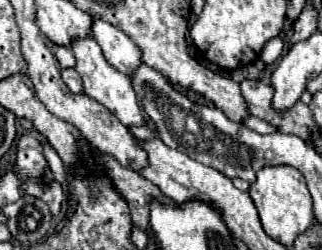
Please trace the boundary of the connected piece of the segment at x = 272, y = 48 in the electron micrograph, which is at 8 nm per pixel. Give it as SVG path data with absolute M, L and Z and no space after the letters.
M273 38L273 40L269 40L269 42L263 46L263 50L261 50L261 60L263 60L265 64L271 64L271 62L275 62L275 60L281 56L281 52L283 52L283 42L281 42L279 38Z

